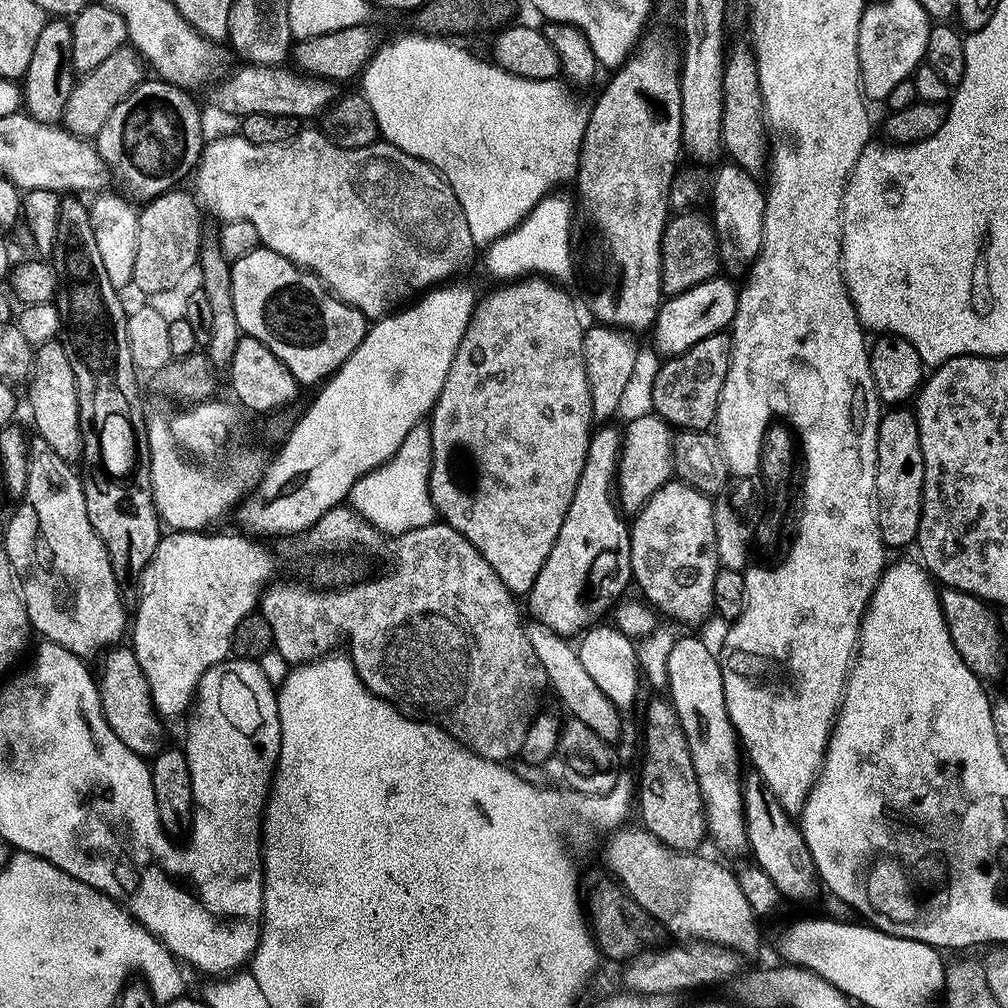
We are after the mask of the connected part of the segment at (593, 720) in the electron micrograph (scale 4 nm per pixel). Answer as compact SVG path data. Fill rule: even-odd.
M535 622L529 623L526 631L530 638L530 646L534 646L534 654L538 654L538 662L542 662L542 670L546 670L546 678L551 691L553 693L556 691L557 698L564 703L565 710L569 712L567 715L584 722L601 740L607 742L620 740L622 736L622 731L620 732L621 709L610 703L602 694L602 690L598 690L594 678L586 674L586 666L582 666L580 653L572 644L573 641L554 634L546 626Z

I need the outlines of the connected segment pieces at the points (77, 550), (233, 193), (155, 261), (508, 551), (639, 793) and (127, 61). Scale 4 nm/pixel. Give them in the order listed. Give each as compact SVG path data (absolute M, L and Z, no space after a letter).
M34 436L27 445L27 484L17 503L18 508L12 518L7 519L2 546L11 562L12 572L26 606L27 618L33 629L40 632L45 641L60 645L86 660L89 659L88 656L96 653L99 655L115 645L119 641L117 639L127 631L128 617L126 618L126 608L120 594L120 581L113 573L105 544L90 525L83 481L72 470L73 465L58 457L45 439Z
M301 130L297 132L293 140L287 140L274 146L254 146L254 142L246 142L246 138L239 134L220 136L217 140L209 139L205 143L204 150L200 154L200 161L194 169L195 176L197 188L195 191L198 193L199 203L207 211L209 208L217 216L217 221L245 220L250 222L263 247L282 254L282 258L319 276L344 303L357 308L364 317L372 322L379 320L381 316L389 315L390 310L395 309L401 302L407 301L425 290L431 290L451 281L453 279L451 276L455 272L463 270L464 263L471 258L472 251L474 251L474 245L470 238L470 226L462 214L462 206L448 181L435 168L430 167L425 160L419 160L410 154L400 152L387 142L377 142L365 148L340 148L336 144L331 144L319 130L313 130L313 132Z
M169 190L147 201L139 209L136 221L136 249L132 284L140 292L168 292L188 271L197 267L200 240L201 205L191 191Z
M529 274L523 278L517 278L501 283L500 288L496 288L493 292L488 292L485 296L481 295L476 301L476 308L472 312L470 322L466 326L466 330L462 334L462 342L458 342L458 350L454 354L454 362L450 362L450 370L446 374L446 382L442 386L442 390L438 394L436 404L432 407L430 413L430 438L432 439L432 464L426 471L426 479L428 482L428 492L432 499L432 505L436 507L436 515L441 521L450 526L454 526L454 530L458 530L458 534L462 534L470 541L478 550L478 554L482 554L482 558L486 560L494 570L494 574L502 580L510 591L514 594L527 594L534 586L534 582L538 578L538 570L542 570L542 566L546 562L546 558L550 554L550 550L554 546L554 542L558 538L558 530L562 530L562 522L566 518L566 510L570 510L570 502L574 498L574 486L578 486L578 478L582 474L582 466L586 462L586 454L588 453L588 437L594 431L594 421L592 418L592 403L590 402L590 386L586 382L586 366L582 359L582 338L586 327L585 321L580 321L580 312L576 308L560 308L556 312L556 304L564 304L568 300L568 292L557 281L539 274Z
M649 699L642 723L644 753L640 756L640 785L634 788L634 796L636 792L636 800L640 803L639 823L652 840L664 844L665 848L699 849L700 839L706 836L704 807L686 734L678 714L672 709L672 701Z
M125 46L114 50L114 54L106 58L106 62L98 62L94 70L83 73L73 83L71 92L67 93L62 117L63 127L73 136L95 138L102 130L102 122L110 118L110 110L114 110L114 106L118 106L118 102L122 102L122 98L129 96L145 79L143 67L145 65L140 53L131 46Z

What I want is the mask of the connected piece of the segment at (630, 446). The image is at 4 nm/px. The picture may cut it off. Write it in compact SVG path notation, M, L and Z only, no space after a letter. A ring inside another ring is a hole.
M658 415L636 416L628 425L623 425L622 439L620 441L620 461L616 463L616 488L618 489L618 504L625 513L635 514L646 501L663 484L673 479L674 469L672 466L672 438L673 429L668 421Z

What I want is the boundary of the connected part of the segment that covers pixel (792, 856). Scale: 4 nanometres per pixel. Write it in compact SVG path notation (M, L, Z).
M748 787L742 792L747 851L752 852L751 859L756 867L761 868L770 877L774 886L778 886L785 901L808 900L815 894L816 888L818 889L818 877L804 835L778 801L772 799L771 795L760 792Z

